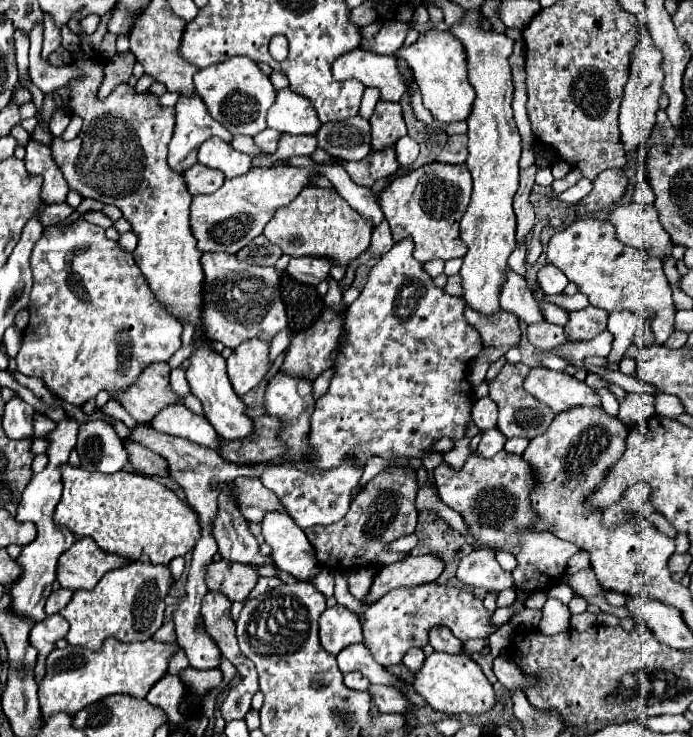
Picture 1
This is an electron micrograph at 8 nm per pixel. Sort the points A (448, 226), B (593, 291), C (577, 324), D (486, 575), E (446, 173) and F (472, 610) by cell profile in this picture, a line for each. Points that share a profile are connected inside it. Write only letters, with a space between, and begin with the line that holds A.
A E
B
C
D
F

